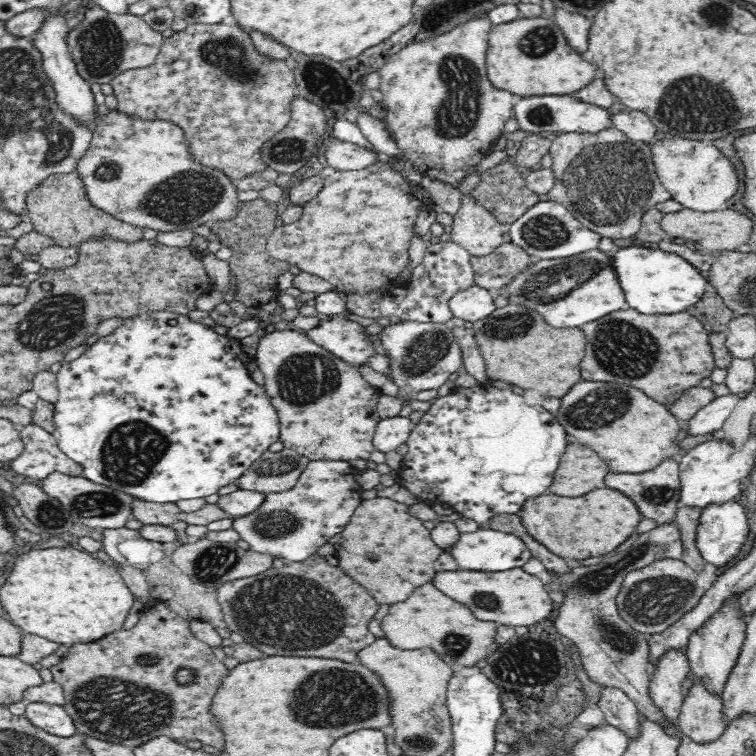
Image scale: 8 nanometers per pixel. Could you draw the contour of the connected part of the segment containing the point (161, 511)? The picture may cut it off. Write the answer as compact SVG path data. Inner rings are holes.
M134 499L131 504L130 512L136 520L143 525L162 525L167 526L176 532L176 540L187 544L186 527L187 524L179 519L180 509L176 503L146 502Z

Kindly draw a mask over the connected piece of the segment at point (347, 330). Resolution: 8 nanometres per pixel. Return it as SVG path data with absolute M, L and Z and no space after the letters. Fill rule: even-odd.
M340 314L330 322L321 322L318 327L304 334L315 344L358 368L375 353L374 348L366 340L367 337L362 332L364 328L358 322L345 320L343 316L344 314Z

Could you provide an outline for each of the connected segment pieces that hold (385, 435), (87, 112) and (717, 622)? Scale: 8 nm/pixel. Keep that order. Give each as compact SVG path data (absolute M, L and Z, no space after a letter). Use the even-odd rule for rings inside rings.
M398 415L386 418L386 420L380 419L373 434L374 449L386 453L398 448L400 444L404 444L408 440L414 427L414 422L411 422L408 417Z
M50 15L39 28L38 32L36 32L36 40L33 43L42 53L43 71L47 75L47 78L51 80L58 106L64 112L71 114L76 120L79 120L84 126L92 129L97 120L96 116L94 116L94 110L96 110L94 95L90 90L90 85L78 75L73 57L68 53L68 45L64 41L71 26L72 22L66 23L66 20L62 16Z
M734 592L726 598L718 612L714 612L708 620L690 634L685 652L691 664L691 672L703 680L708 690L723 692L724 684L732 672L742 645L746 640L747 622L745 614L741 611L739 598L742 592Z

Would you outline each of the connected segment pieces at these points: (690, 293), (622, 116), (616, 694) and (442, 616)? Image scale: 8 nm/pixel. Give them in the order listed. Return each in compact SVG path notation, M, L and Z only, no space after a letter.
M628 246L615 248L611 263L613 272L630 308L645 315L672 315L697 304L710 290L705 275L677 254L660 248Z
M621 110L610 116L614 127L628 135L635 142L650 142L652 136L657 132L656 126L650 122L650 118L642 112L625 112Z
M603 687L603 693L597 703L604 713L605 721L616 725L634 739L638 735L638 712L637 706L626 693L620 689Z
M430 582L415 588L410 598L390 605L387 615L380 621L392 647L402 650L430 648L453 670L474 667L491 652L489 648L494 643L497 625L476 620L466 605L446 596Z

